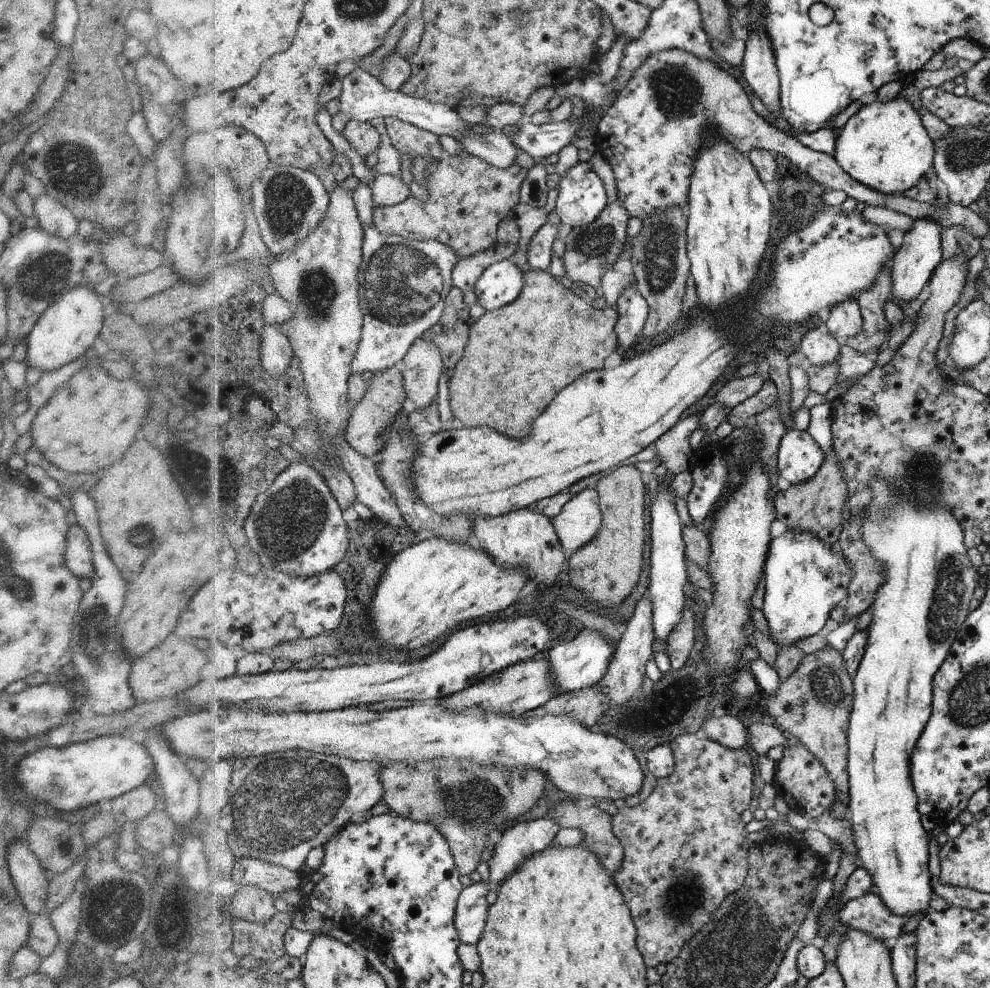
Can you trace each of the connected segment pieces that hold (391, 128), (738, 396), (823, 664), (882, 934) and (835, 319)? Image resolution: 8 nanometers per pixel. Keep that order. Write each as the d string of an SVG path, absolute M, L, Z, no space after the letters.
M400 118L387 119L386 124L392 141L400 153L410 152L424 157L427 151L432 150L432 144L440 140L440 135Z
M768 372L756 373L746 378L730 380L714 396L714 400L722 406L734 409L738 404L745 402L750 396L754 396L764 386L764 382L769 379Z
M828 645L824 650L805 655L798 669L786 681L781 682L774 696L767 695L765 698L768 699L762 699L762 695L764 694L760 694L757 700L758 709L768 715L771 722L797 737L801 744L825 766L836 786L838 799L847 805L850 802L848 733L853 711L853 678L845 672L842 654Z
M875 891L850 900L840 909L839 916L843 927L856 928L884 942L890 939L893 942L903 934L908 921L906 916L888 910Z
M855 298L831 308L824 320L823 327L836 338L840 346L846 345L846 338L862 332L863 318Z

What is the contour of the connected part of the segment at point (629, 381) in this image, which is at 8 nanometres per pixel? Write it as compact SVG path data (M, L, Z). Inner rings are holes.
M699 308L690 320L686 320L692 322L686 328L686 334L674 334L665 343L625 360L616 368L600 368L574 380L574 384L570 384L570 388L566 388L566 392L562 392L562 396L546 408L546 412L538 418L538 424L534 424L533 431L522 440L505 436L488 426L441 431L427 438L423 448L420 448L412 474L422 500L440 515L462 514L470 521L479 517L506 515L534 506L547 497L566 491L586 477L614 468L631 456L638 455L669 432L686 409L706 396L730 361L737 357L737 343L725 335L720 323L714 326L712 318L692 320L702 312L704 309Z

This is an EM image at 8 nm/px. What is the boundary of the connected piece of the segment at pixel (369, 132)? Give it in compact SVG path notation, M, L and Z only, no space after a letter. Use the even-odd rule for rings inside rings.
M349 121L344 134L364 160L370 160L372 154L382 150L382 134L372 122Z

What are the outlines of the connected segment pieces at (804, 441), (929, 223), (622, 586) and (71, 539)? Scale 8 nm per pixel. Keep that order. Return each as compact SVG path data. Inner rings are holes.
M788 428L777 451L779 476L792 486L806 483L823 467L824 454L807 431Z
M922 218L922 220L914 220L912 228L905 232L904 242L897 249L897 254L893 256L890 263L892 288L890 288L889 299L894 302L894 306L910 302L916 304L925 295L926 285L932 277L932 272L943 260L940 241L942 229L932 218L928 220Z
M620 466L600 478L596 492L601 508L601 531L586 544L586 548L580 548L570 556L568 576L574 590L580 590L584 596L588 596L589 602L598 604L600 608L613 609L621 606L638 584L638 574L642 570L642 546L646 542L646 498L642 474L634 466Z
M74 524L67 533L65 564L68 570L80 579L91 578L94 573L92 548L88 532Z

